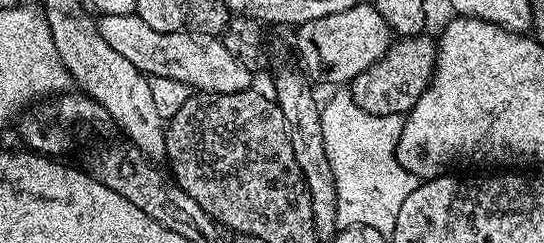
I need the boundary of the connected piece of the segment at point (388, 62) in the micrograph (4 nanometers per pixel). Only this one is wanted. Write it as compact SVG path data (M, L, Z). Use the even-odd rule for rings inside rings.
M428 35L400 37L389 45L380 61L375 61L362 75L350 82L350 92L354 103L370 115L395 117L406 115L418 103L422 91L432 82L436 71L436 41Z

